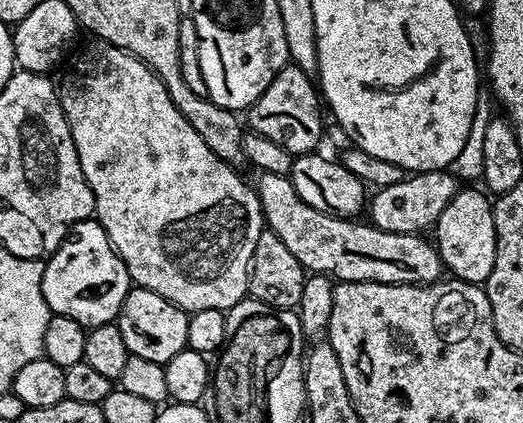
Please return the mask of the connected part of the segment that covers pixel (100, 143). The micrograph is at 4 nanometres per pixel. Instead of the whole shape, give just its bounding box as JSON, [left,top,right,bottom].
[58,40,266,312]

